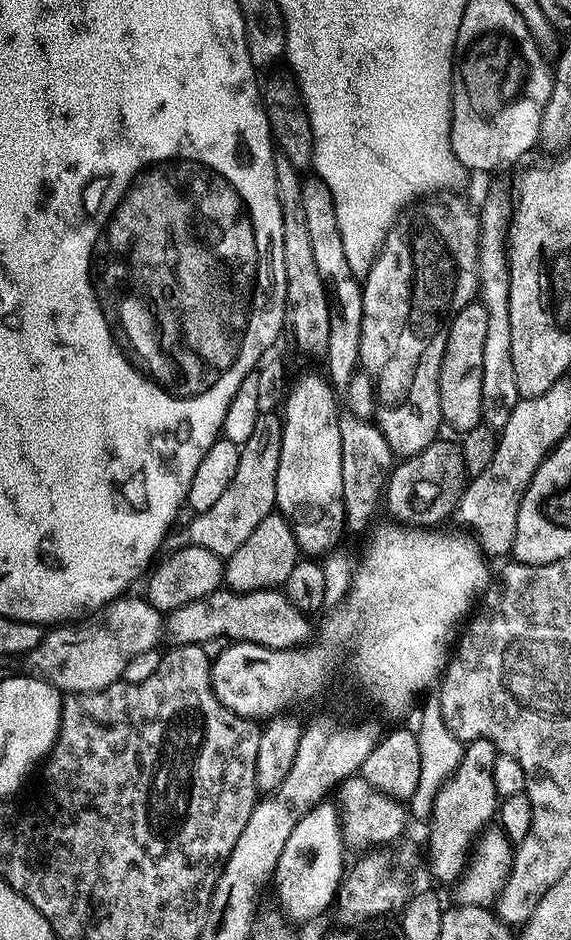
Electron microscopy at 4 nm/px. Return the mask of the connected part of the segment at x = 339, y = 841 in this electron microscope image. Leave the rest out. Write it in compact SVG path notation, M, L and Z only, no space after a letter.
M329 802L314 805L291 831L274 873L276 888L287 913L293 912L304 920L312 920L333 907L346 873L344 852L346 845L341 809Z

